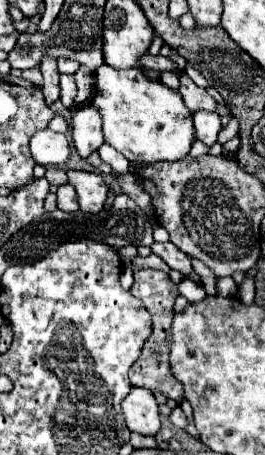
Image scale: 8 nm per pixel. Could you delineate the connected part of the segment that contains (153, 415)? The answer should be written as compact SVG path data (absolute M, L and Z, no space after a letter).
M132 388L122 400L122 414L130 432L156 436L160 430L158 402L146 388Z

